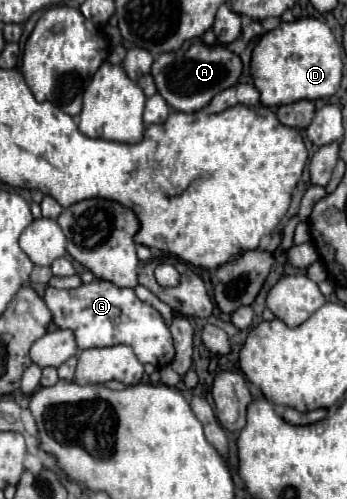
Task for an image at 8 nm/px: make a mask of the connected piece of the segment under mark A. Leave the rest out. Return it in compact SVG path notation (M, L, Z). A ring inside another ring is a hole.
M196 39L188 45L188 49L170 51L170 53L162 53L160 57L156 57L150 73L154 77L158 93L164 97L164 101L172 109L182 111L182 113L194 113L202 109L204 105L208 105L208 101L216 93L232 87L238 81L242 73L242 61L224 45L214 45L212 49L204 45L204 41Z

